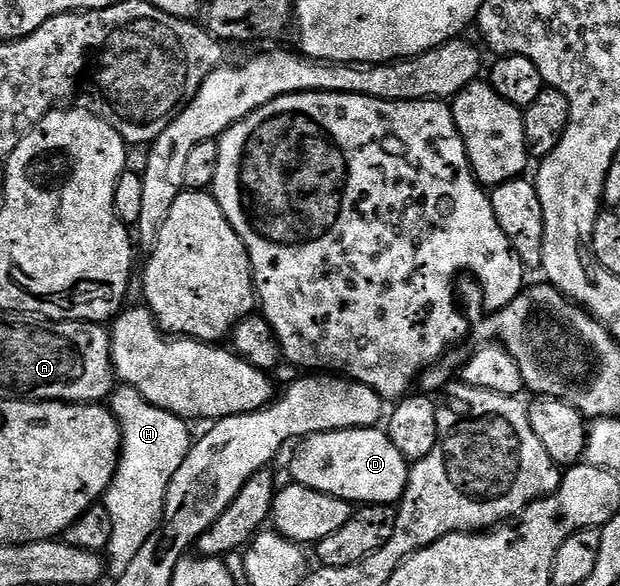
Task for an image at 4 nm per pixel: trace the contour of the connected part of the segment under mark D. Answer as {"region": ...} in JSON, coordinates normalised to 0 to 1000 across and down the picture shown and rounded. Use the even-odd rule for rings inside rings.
{"region":[[[569,730],[566,734],[527,734],[524,741],[500,741],[495,747],[482,756],[484,761],[477,768],[477,776],[471,782],[468,800],[471,805],[473,824],[479,829],[492,829],[494,833],[506,833],[513,840],[526,840],[540,850],[550,850],[569,860],[639,860],[652,848],[652,840],[658,833],[658,812],[661,807],[661,790],[658,783],[648,778],[648,771],[626,747],[624,739],[613,730]]]}

